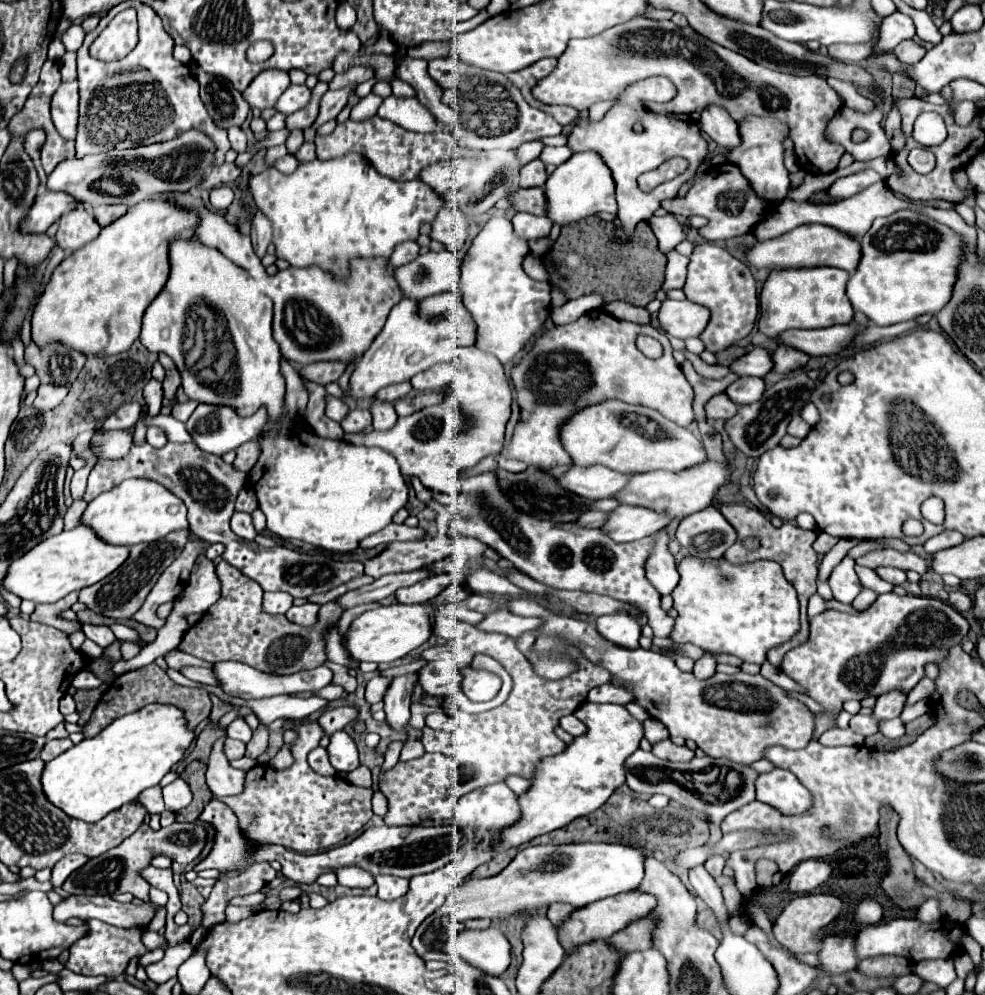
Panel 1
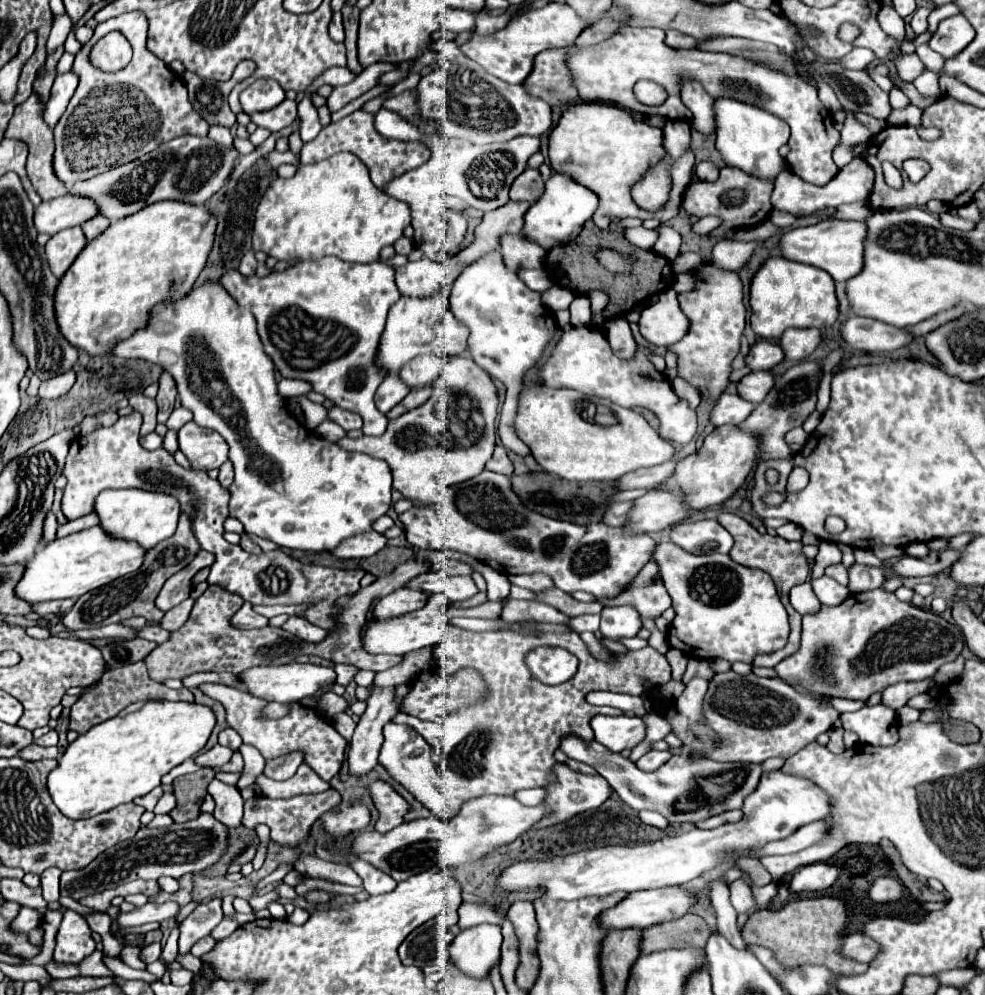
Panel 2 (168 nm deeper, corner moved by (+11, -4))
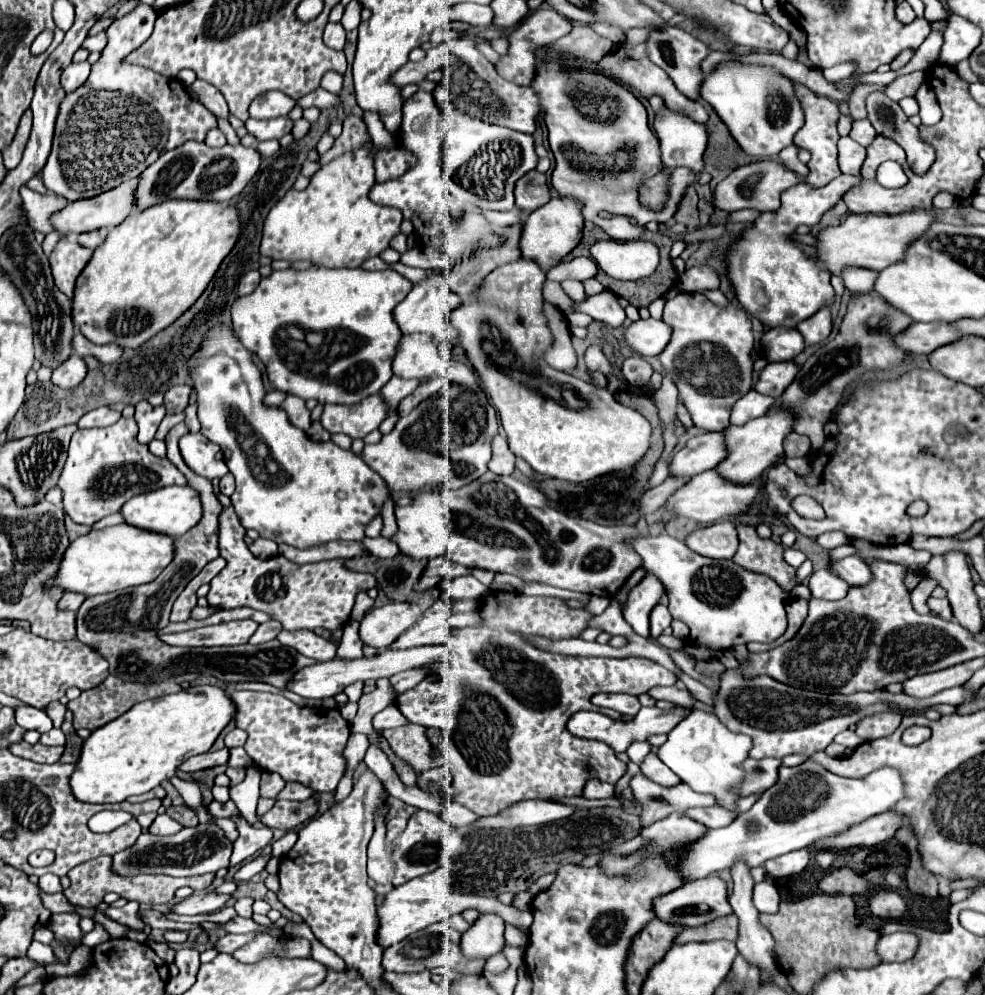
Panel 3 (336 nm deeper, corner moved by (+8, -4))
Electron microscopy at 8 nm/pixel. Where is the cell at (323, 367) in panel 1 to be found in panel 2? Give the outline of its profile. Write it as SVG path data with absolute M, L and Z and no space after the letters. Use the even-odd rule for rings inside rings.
M283 378L279 382L279 394L283 398L293 398L293 396L299 396L299 394L307 394L311 392L313 386L309 386L309 382L305 380L291 380L291 378Z

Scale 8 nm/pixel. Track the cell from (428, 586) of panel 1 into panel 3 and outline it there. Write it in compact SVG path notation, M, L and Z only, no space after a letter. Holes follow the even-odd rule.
M392 602L374 608L362 618L358 636L364 646L376 650L386 648L418 620L420 612L422 612L420 606L406 604L406 602Z

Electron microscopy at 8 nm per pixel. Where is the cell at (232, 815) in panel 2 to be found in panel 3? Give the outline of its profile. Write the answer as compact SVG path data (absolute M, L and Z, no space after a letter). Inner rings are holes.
M232 818L232 820L236 822L240 836L234 842L230 868L240 864L240 862L246 862L254 854L258 854L266 844L272 842L272 830L270 828L254 828L248 822L244 822L242 818Z

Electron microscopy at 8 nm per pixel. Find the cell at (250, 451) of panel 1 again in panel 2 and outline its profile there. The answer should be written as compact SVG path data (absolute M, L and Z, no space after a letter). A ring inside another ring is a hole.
M225 462L221 468L219 468L219 478L217 478L219 482L221 482L221 486L231 486L231 482L233 482L233 464L231 462Z

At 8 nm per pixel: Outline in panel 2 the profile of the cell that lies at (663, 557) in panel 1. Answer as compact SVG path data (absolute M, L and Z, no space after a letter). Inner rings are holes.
M659 576L653 578L647 586L627 588L615 600L599 600L599 602L605 606L627 606L627 604L635 606L635 610L647 618L657 618L657 616L661 616L663 610L667 610L671 606L671 598Z

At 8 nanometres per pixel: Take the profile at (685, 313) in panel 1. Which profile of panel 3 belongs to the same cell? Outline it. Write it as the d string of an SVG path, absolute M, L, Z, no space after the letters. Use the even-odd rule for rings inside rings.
M638 320L632 322L624 332L624 342L632 348L638 356L658 356L664 346L670 342L670 326L662 320Z

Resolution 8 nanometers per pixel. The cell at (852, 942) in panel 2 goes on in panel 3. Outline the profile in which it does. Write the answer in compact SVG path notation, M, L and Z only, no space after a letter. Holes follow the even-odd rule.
M894 932L878 940L878 954L884 962L904 962L916 954L918 942L912 932Z

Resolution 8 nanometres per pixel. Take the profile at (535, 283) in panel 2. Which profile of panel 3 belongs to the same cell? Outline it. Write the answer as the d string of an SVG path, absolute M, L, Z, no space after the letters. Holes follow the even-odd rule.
M546 280L544 282L544 300L546 302L552 302L558 310L562 310L564 314L572 314L572 312L576 312L572 306L574 306L574 302L570 300L570 296L562 290L562 286L558 284L558 282L550 282L550 280Z

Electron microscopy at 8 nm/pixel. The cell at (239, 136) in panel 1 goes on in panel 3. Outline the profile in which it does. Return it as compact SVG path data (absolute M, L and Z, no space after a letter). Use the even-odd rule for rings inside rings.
M212 128L208 134L206 134L206 140L204 140L208 146L212 146L212 148L220 148L220 146L224 146L226 144L226 138L224 138L224 134L218 130L218 128Z

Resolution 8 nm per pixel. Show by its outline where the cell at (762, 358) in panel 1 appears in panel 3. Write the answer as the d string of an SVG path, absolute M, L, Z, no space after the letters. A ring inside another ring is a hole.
M772 328L762 336L762 348L768 362L794 360L804 350L804 338L796 328Z

